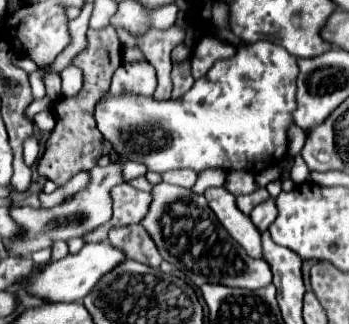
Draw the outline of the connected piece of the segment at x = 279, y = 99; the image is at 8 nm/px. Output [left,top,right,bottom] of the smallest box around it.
[95,40,297,172]

